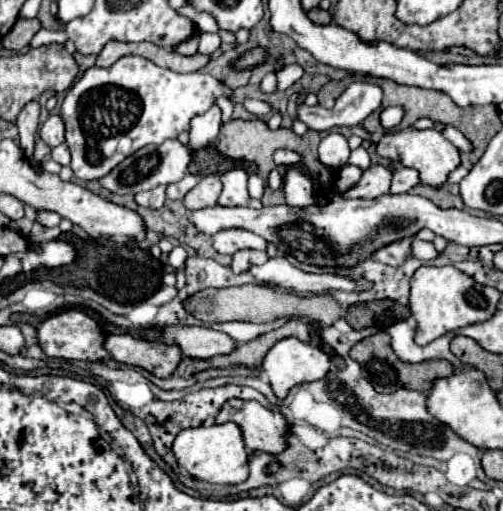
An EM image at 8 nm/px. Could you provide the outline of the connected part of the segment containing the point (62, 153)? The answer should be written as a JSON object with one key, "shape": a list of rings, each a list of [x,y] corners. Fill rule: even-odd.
{"shape":[[[60,144],[60,146],[52,148],[52,154],[50,156],[52,156],[52,160],[56,160],[62,166],[68,166],[70,164],[70,150],[68,150],[66,144]]]}

